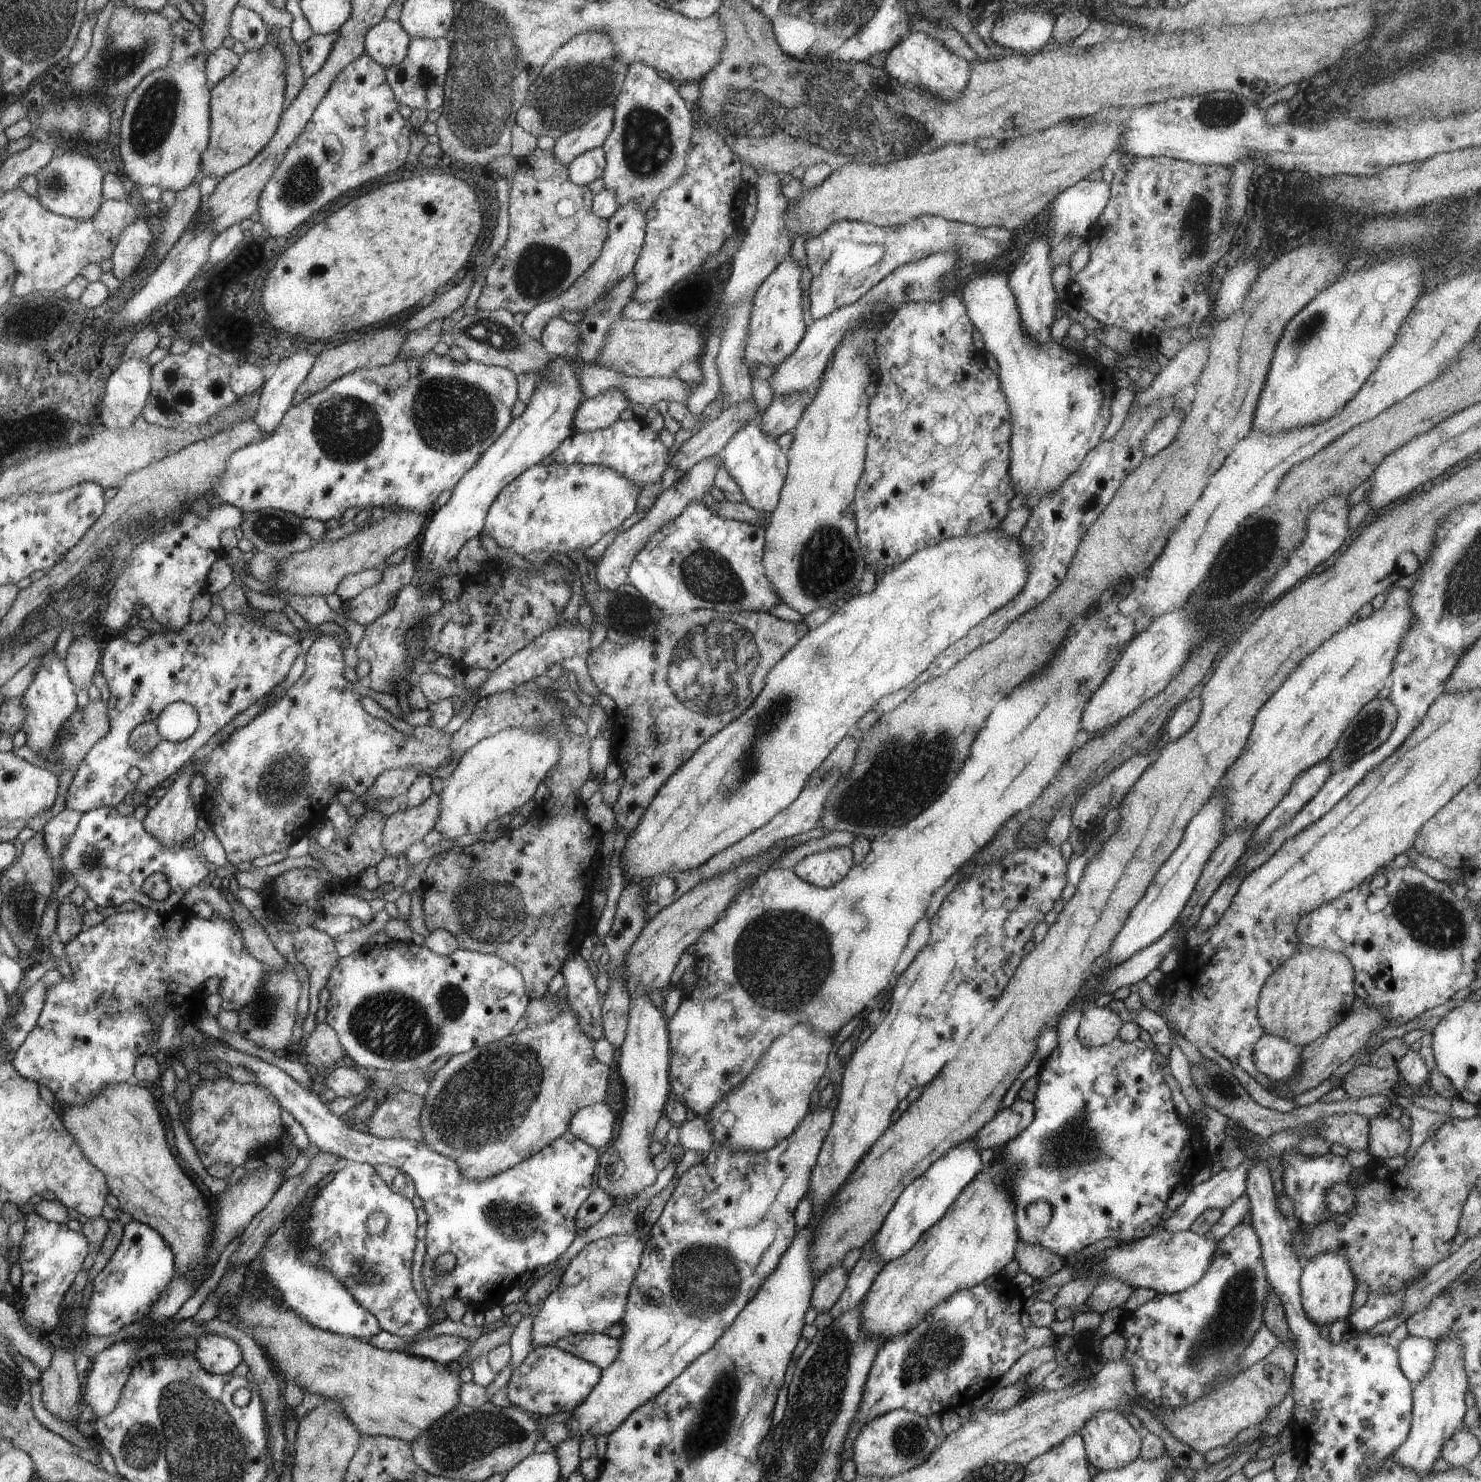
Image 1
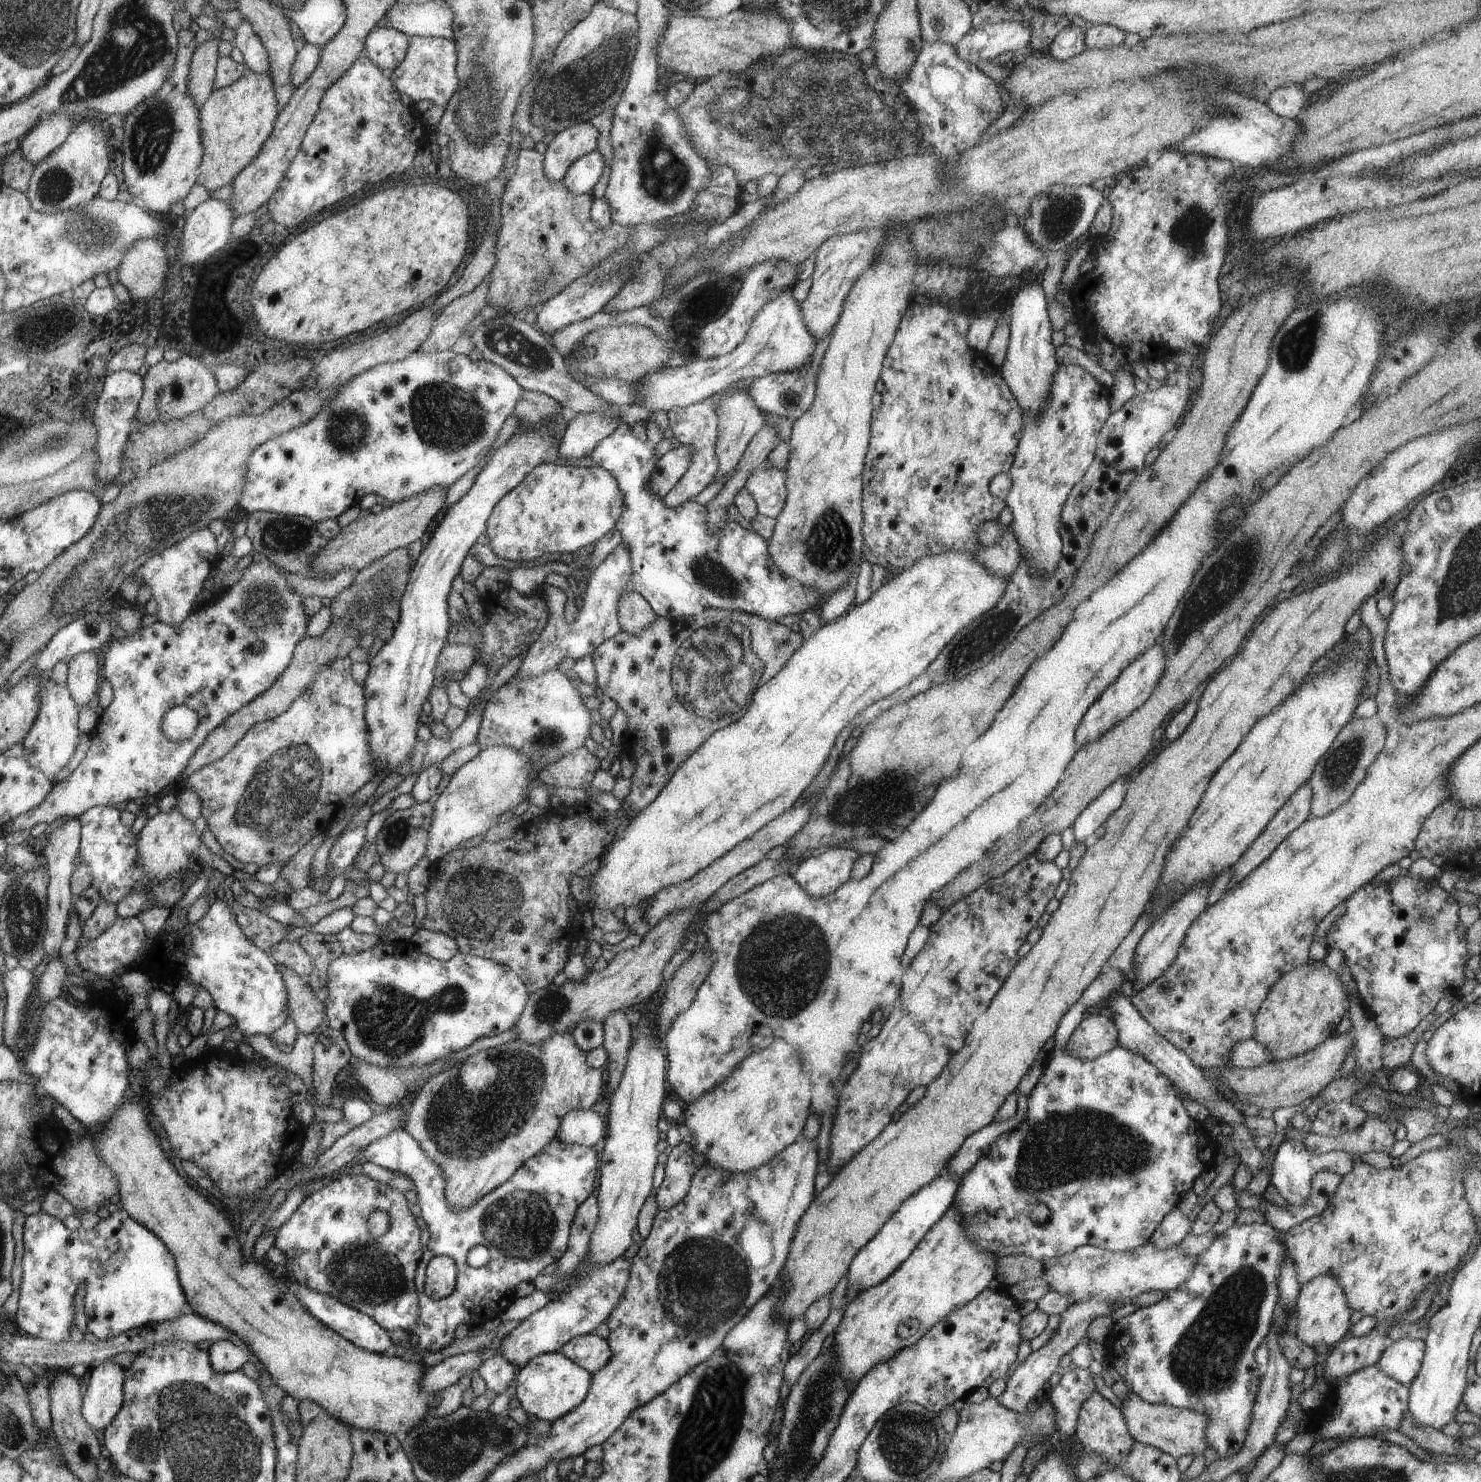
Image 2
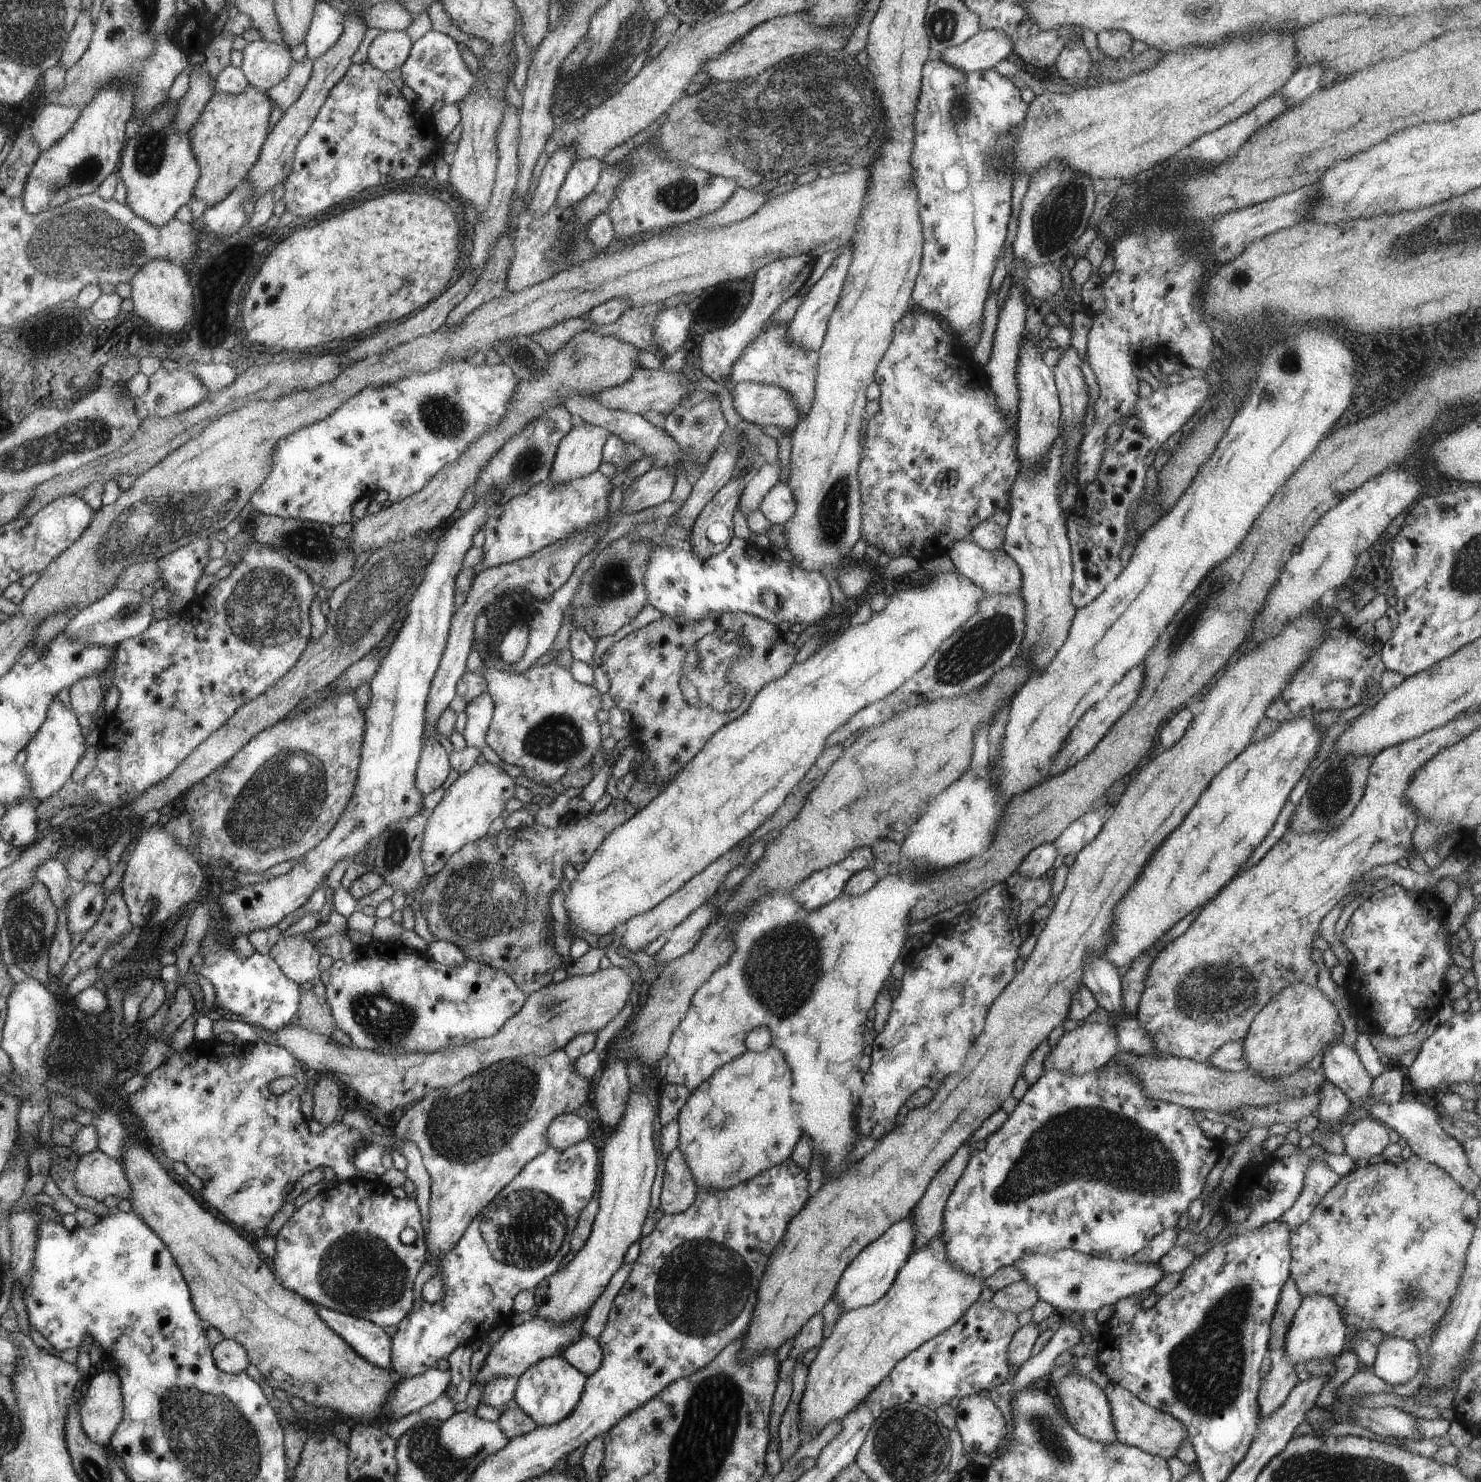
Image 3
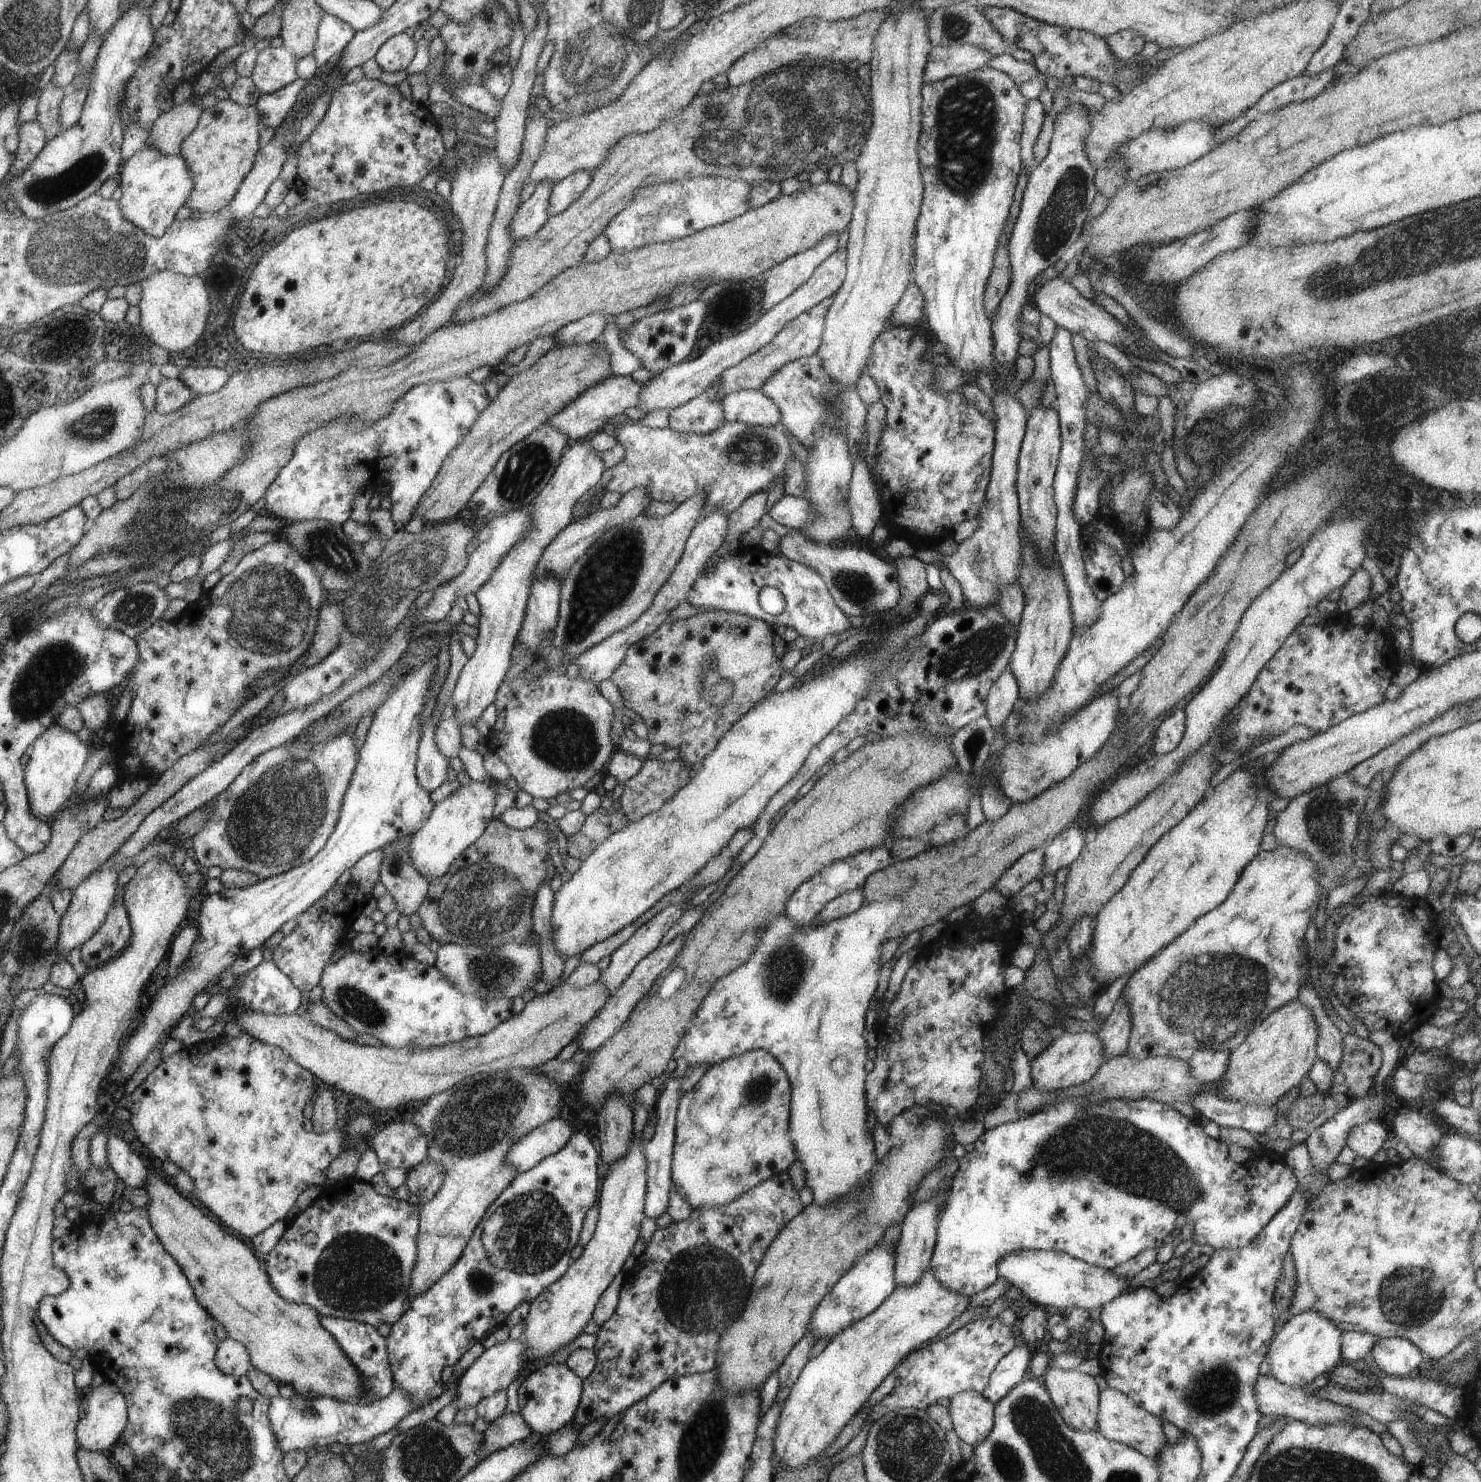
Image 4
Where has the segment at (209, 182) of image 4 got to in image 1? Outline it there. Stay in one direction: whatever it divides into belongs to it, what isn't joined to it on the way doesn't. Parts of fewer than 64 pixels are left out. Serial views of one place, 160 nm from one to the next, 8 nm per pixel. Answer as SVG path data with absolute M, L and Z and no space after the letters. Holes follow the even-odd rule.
M270 41L260 50L246 51L239 57L238 66L213 86L210 101L212 128L209 148L202 157L202 172L219 182L230 173L248 165L272 140L280 128L281 114L285 112L285 58Z

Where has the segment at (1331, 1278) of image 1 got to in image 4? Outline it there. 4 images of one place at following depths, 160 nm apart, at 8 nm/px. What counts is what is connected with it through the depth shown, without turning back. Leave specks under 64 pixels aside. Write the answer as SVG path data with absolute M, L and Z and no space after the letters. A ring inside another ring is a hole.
M1310 1310L1292 1315L1286 1322L1279 1324L1269 1346L1268 1358L1265 1359L1270 1363L1269 1375L1272 1378L1293 1389L1302 1389L1306 1384L1313 1384L1318 1376L1328 1376L1329 1372L1342 1362L1341 1350L1341 1330L1334 1326L1330 1319Z

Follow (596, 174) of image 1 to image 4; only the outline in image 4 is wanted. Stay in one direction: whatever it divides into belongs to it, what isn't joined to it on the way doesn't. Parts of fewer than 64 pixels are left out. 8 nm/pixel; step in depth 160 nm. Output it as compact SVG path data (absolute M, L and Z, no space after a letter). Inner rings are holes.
M578 171L552 186L547 208L549 216L564 212L588 188L591 174L591 171Z

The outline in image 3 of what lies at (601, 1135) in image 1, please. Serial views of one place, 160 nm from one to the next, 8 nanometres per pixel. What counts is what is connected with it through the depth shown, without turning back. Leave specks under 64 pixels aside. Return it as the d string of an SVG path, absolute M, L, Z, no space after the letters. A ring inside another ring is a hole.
M564 1113L550 1124L546 1135L548 1145L565 1151L572 1145L588 1139L588 1122L573 1113Z

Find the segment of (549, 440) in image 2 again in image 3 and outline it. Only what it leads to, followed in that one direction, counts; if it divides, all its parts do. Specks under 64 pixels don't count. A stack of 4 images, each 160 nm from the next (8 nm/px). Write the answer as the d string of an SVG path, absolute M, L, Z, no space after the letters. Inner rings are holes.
M491 489L481 499L476 499L473 508L460 515L459 519L446 530L446 533L440 537L435 548L433 561L429 564L425 572L425 578L421 585L414 593L413 600L409 602L408 614L406 621L400 629L397 638L389 646L386 656L382 659L374 678L369 682L371 693L370 705L366 710L366 732L365 744L362 745L361 768L358 771L357 786L353 790L353 796L350 797L349 804L346 805L345 812L341 814L340 820L333 826L329 836L314 849L313 853L305 854L304 858L298 860L289 872L280 876L266 878L262 882L247 885L245 887L235 888L232 892L223 891L218 898L222 912L226 914L227 920L224 921L225 929L228 930L232 938L240 936L249 936L257 929L270 929L302 905L308 902L313 892L320 888L322 880L329 876L329 873L342 861L354 860L354 856L364 849L368 844L377 843L381 834L390 830L394 823L408 821L416 817L419 813L425 813L425 795L414 786L414 772L418 764L418 756L421 756L422 736L424 736L424 706L427 706L426 700L429 700L428 692L432 692L430 682L437 674L440 668L441 658L444 656L446 648L446 638L450 628L450 620L453 620L454 614L454 578L460 572L464 554L472 546L472 536L480 526L484 526L490 514L490 508L498 504L499 491Z

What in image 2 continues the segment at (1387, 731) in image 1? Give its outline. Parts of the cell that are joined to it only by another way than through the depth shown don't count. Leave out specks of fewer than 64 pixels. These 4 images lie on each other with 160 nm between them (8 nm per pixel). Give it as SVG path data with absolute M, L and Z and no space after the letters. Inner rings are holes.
M1377 716L1371 719L1352 719L1338 733L1330 750L1320 758L1307 782L1313 792L1310 809L1312 817L1325 817L1346 804L1358 785L1367 777L1368 767L1385 745L1386 737L1387 728Z

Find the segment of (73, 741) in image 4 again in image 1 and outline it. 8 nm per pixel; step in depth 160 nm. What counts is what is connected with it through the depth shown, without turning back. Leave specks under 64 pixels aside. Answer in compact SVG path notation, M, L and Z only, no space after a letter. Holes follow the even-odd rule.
M54 650L40 657L40 660L41 668L37 673L35 672L33 684L21 696L29 710L22 732L26 735L25 744L34 752L48 757L52 752L52 746L56 744L58 732L61 732L63 725L71 715L77 712L78 706L76 706L76 694L72 688L72 679Z

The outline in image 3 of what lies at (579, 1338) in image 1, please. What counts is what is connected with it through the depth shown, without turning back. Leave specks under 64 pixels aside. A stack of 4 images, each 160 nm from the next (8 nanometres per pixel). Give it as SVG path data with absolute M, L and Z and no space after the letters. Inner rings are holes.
M586 1335L586 1338L578 1339L565 1349L566 1353L562 1356L582 1374L589 1376L601 1368L604 1351L597 1339Z

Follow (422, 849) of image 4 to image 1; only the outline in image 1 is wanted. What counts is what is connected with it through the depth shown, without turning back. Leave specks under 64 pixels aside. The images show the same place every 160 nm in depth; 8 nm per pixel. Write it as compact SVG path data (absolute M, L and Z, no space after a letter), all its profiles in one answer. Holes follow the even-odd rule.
M510 727L481 740L462 756L445 787L439 793L440 804L435 828L442 838L458 838L464 834L482 834L488 822L508 812L518 812L537 786L560 760L560 738Z

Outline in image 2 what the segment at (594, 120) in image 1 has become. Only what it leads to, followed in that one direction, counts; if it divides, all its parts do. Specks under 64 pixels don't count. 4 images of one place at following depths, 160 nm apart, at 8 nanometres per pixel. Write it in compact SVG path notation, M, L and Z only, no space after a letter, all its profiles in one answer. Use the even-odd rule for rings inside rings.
M578 123L558 132L545 153L545 174L553 181L561 181L568 168L581 156L596 151L598 124Z

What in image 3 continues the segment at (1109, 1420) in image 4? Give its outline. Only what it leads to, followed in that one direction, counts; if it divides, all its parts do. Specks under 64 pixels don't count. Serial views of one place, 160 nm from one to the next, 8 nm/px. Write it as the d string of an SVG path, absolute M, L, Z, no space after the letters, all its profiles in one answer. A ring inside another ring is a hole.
M1109 1382L1103 1391L1110 1405L1115 1437L1118 1442L1138 1447L1144 1452L1165 1459L1176 1456L1178 1446L1187 1437L1187 1430L1179 1420L1163 1413L1161 1410L1148 1406L1148 1404L1138 1400L1134 1394L1129 1390L1123 1389L1120 1385Z

